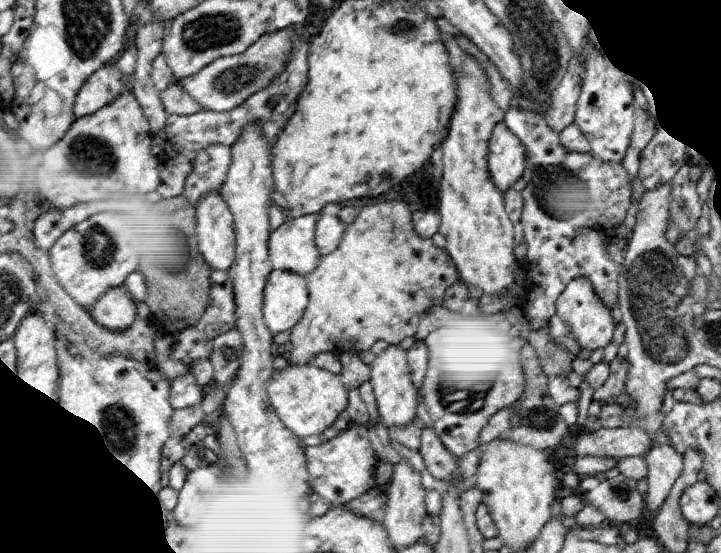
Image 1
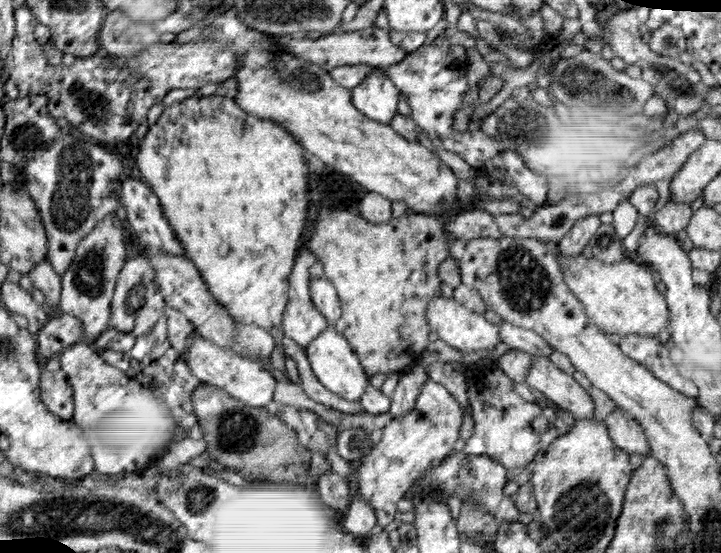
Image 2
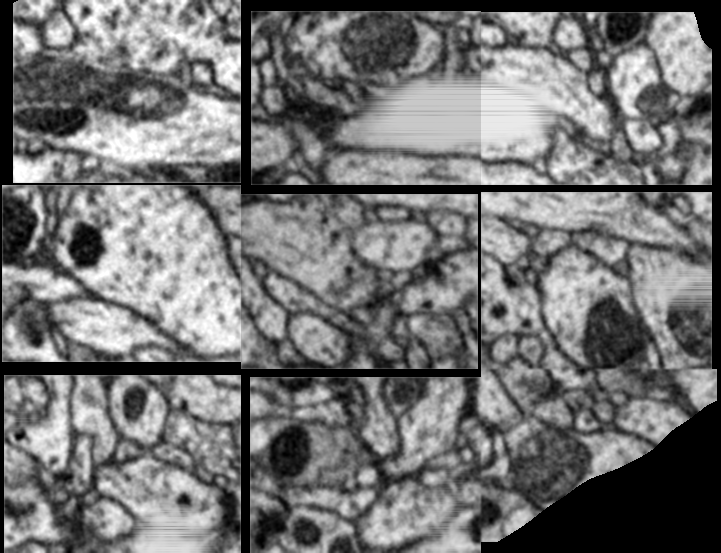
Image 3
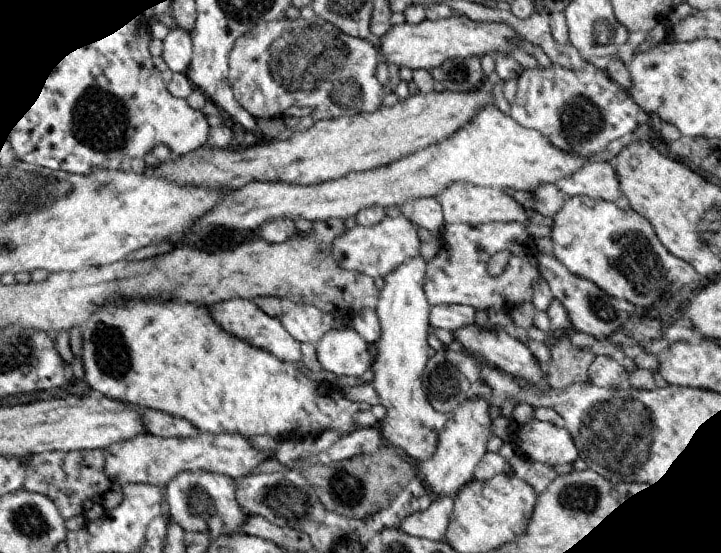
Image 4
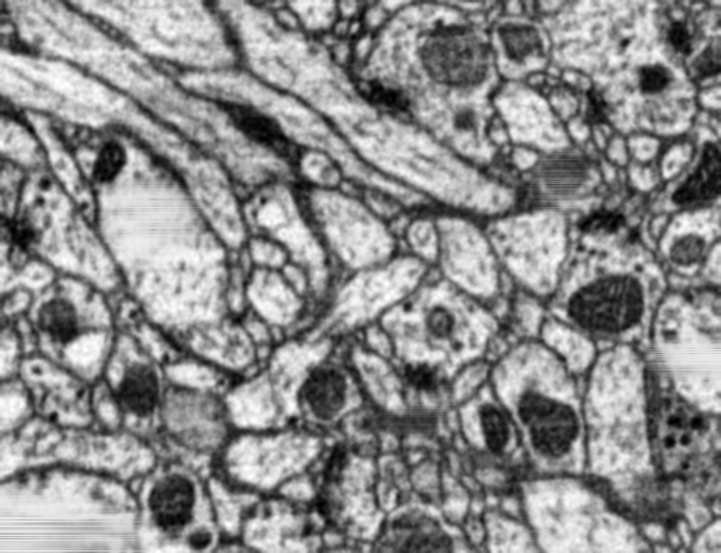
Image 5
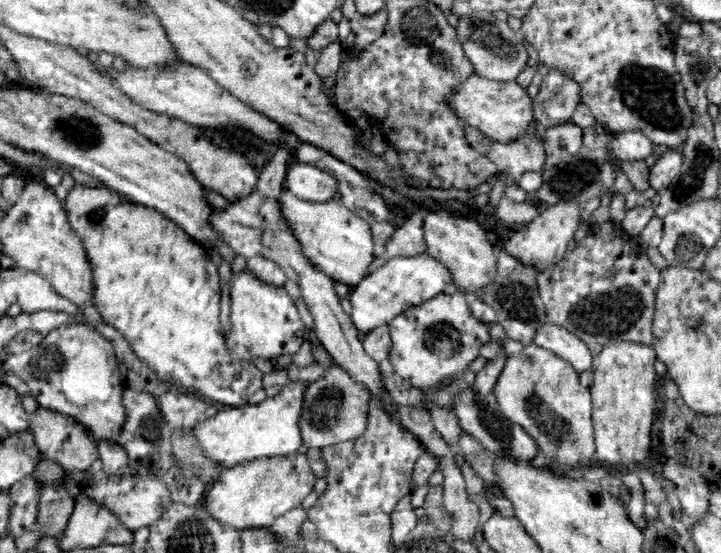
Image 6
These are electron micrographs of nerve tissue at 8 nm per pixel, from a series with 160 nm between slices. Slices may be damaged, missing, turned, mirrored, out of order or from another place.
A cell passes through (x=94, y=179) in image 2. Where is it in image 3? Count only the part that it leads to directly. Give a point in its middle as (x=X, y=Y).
(x=25, y=336)

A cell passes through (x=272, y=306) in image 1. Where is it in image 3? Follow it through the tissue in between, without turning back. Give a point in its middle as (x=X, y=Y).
(x=320, y=342)

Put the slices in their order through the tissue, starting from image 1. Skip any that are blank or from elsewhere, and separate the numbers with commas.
1, 2, 3, 4, 5, 6

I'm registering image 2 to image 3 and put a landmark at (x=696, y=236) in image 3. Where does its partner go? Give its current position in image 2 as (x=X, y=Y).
(x=705, y=460)

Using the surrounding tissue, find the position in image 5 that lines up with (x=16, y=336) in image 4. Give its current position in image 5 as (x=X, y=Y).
(x=63, y=59)

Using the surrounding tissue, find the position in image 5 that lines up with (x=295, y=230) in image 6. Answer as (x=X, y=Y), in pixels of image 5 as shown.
(x=292, y=206)

